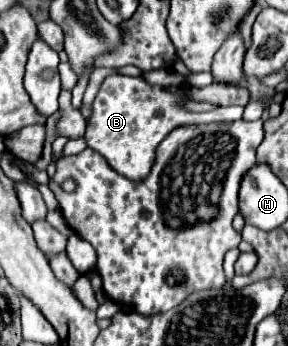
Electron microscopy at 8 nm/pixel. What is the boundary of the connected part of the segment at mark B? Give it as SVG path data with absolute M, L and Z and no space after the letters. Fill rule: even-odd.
M110 74L92 104L90 124L86 128L86 144L100 152L114 170L130 180L142 180L148 176L154 164L154 152L160 140L176 126L184 124L210 124L210 122L230 122L242 118L242 106L216 108L212 112L188 112L178 106L180 98L176 94L164 92L160 86L150 86L142 78L130 78L120 74Z

